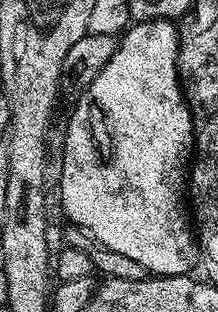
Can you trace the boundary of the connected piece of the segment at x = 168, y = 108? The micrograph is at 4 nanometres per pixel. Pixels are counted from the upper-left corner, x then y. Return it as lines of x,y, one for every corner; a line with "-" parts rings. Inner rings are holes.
140,21
128,34
119,38
114,55
102,71
85,87
84,92
75,98
76,106
72,109
72,118
68,121
68,130
64,133
64,158
60,161
60,205
64,208
67,220
79,229
85,229
98,243
110,247
110,251
119,251
134,259
134,263
142,263
149,274
158,277
182,277
197,268
200,257
200,246
190,220
190,209
186,204
186,170
194,153
194,134
192,132
192,113
188,110
188,102
180,88
180,79
176,72
176,60
180,50
180,35
175,24
168,21

